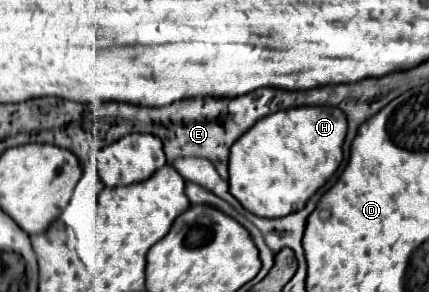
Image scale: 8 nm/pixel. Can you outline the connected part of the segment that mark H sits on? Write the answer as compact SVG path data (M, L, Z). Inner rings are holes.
M297 107L273 113L255 123L239 141L233 143L229 155L229 193L253 215L277 219L305 207L307 199L321 189L337 171L343 155L341 145L347 131L347 119L337 107Z

